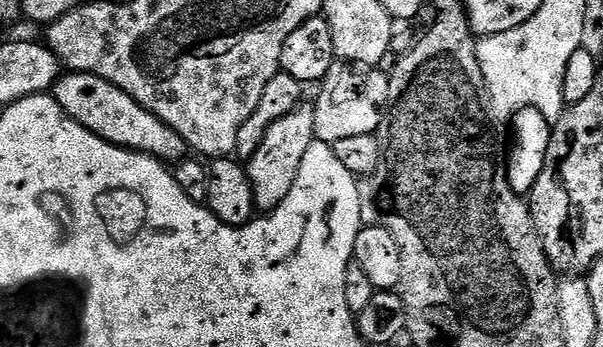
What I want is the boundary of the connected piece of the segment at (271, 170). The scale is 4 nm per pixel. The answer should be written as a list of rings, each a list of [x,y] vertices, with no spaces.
[[[302,103],[294,111],[290,111],[290,115],[282,115],[282,119],[278,119],[278,123],[274,123],[274,127],[266,131],[266,139],[258,143],[258,151],[247,158],[246,168],[257,210],[276,209],[284,202],[286,195],[290,195],[290,187],[294,187],[294,179],[298,179],[298,167],[302,164],[302,158],[306,156],[310,143],[317,140],[316,125],[318,129],[317,110],[312,110],[308,103]]]

